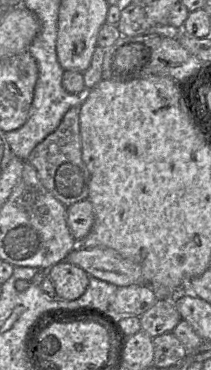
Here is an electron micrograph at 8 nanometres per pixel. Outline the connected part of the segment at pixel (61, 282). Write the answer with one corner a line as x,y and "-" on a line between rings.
63,260
48,271
56,295
63,300
73,301
81,297
89,285
90,276
82,268

